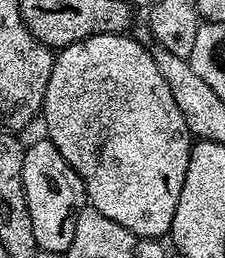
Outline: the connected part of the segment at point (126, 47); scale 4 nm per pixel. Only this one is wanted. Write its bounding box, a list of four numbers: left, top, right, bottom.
[42,32,194,238]

